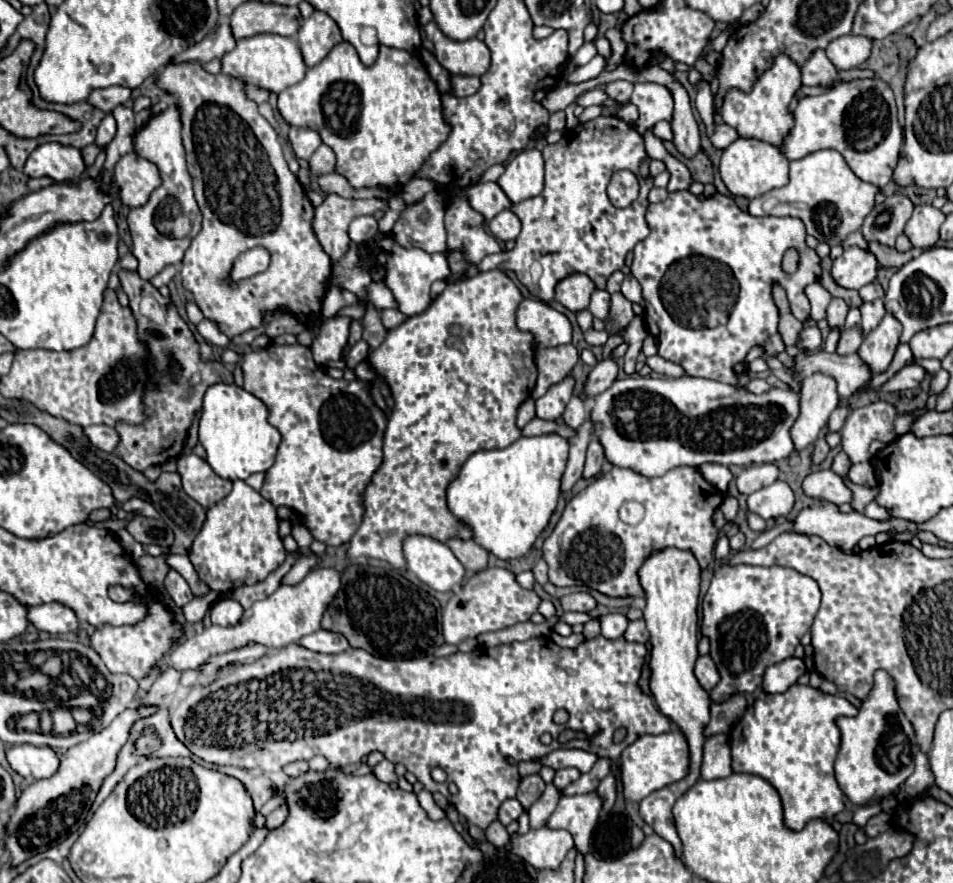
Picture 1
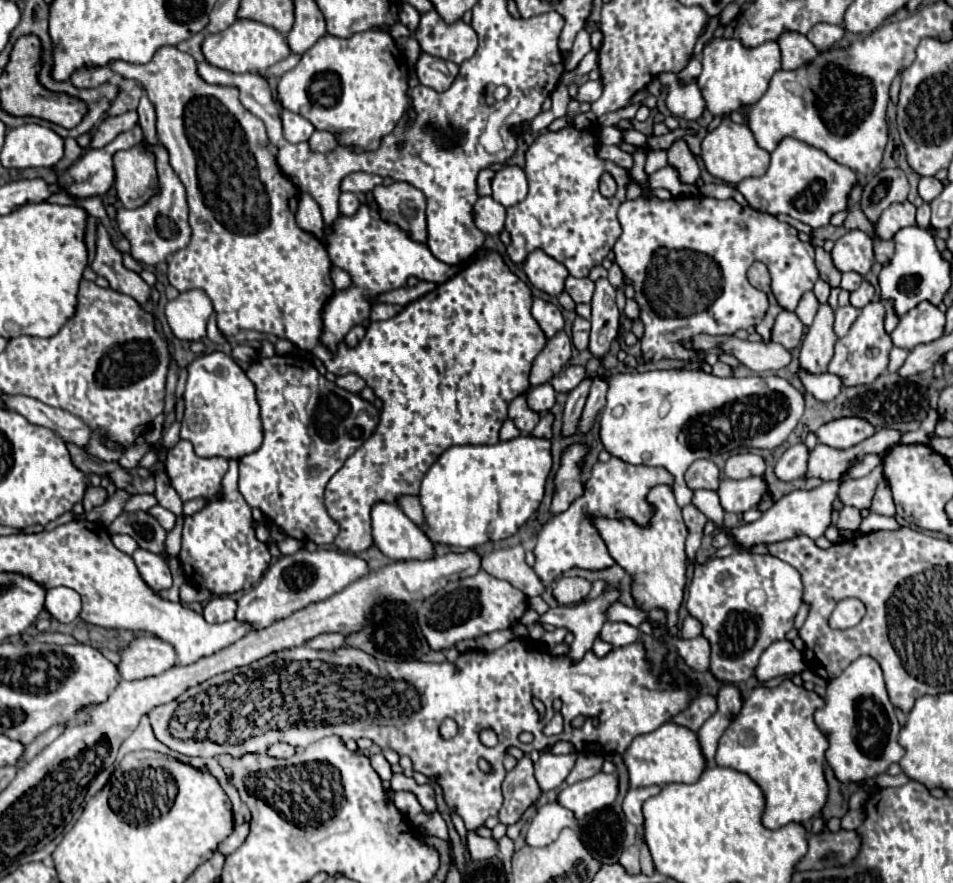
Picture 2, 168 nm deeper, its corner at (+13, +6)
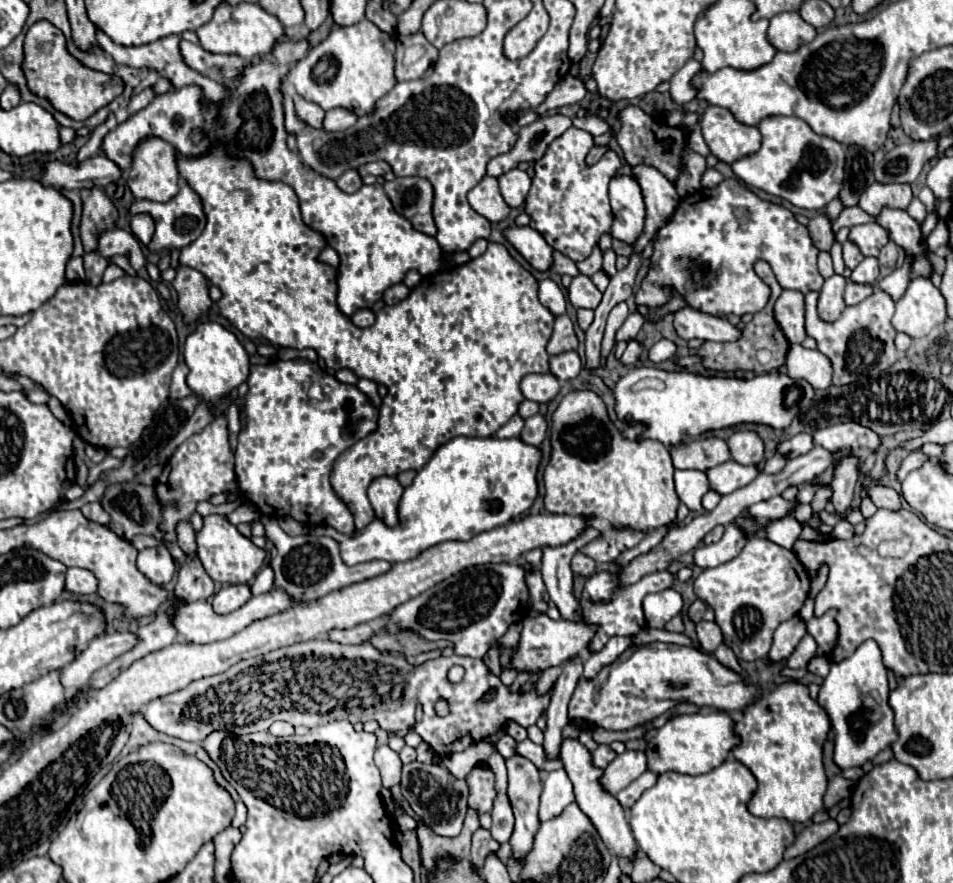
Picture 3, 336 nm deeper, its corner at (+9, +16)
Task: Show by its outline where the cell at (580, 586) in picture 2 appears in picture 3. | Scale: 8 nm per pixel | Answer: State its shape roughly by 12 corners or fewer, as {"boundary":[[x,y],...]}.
{"boundary":[[580,554],[572,560],[574,576],[594,574],[596,562]]}

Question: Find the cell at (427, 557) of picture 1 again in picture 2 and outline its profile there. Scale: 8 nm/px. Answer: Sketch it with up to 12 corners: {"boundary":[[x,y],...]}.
{"boundary":[[398,504],[370,512],[374,544],[392,560],[426,560],[434,544]]}

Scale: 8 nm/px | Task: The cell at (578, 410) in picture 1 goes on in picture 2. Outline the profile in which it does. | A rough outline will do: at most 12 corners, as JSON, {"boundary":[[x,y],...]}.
{"boundary":[[554,416],[540,418],[530,436],[550,440]]}

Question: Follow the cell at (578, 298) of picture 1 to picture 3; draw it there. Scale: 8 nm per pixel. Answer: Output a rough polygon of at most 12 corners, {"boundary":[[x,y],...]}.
{"boundary":[[508,228],[508,242],[546,272],[554,264],[554,250],[534,228]]}

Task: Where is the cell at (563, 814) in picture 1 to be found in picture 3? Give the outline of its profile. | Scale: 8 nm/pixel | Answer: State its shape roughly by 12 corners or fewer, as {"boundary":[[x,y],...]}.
{"boundary":[[626,750],[604,768],[600,782],[618,792],[646,772],[646,754]]}

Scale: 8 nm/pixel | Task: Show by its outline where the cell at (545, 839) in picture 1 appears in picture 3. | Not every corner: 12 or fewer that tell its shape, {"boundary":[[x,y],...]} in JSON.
{"boundary":[[562,768],[544,776],[540,822],[560,816],[576,800]]}

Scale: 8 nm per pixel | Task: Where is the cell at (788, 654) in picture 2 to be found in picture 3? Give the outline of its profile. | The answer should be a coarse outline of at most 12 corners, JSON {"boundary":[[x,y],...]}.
{"boundary":[[800,616],[782,622],[768,652],[770,664],[784,662],[804,636]]}

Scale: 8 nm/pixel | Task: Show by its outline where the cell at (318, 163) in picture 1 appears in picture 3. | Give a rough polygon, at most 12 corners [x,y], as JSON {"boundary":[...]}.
{"boundary":[[344,108],[326,112],[322,130],[342,132],[358,118]]}

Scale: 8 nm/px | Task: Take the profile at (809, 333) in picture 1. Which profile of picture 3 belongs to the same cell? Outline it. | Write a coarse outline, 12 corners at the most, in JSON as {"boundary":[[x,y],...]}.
{"boundary":[[784,290],[774,316],[790,344],[806,338],[804,294]]}

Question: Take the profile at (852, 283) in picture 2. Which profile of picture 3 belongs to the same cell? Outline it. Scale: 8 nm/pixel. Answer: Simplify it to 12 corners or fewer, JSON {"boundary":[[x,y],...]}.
{"boundary":[[842,244],[846,268],[854,270],[862,262],[860,250],[850,244]]}

